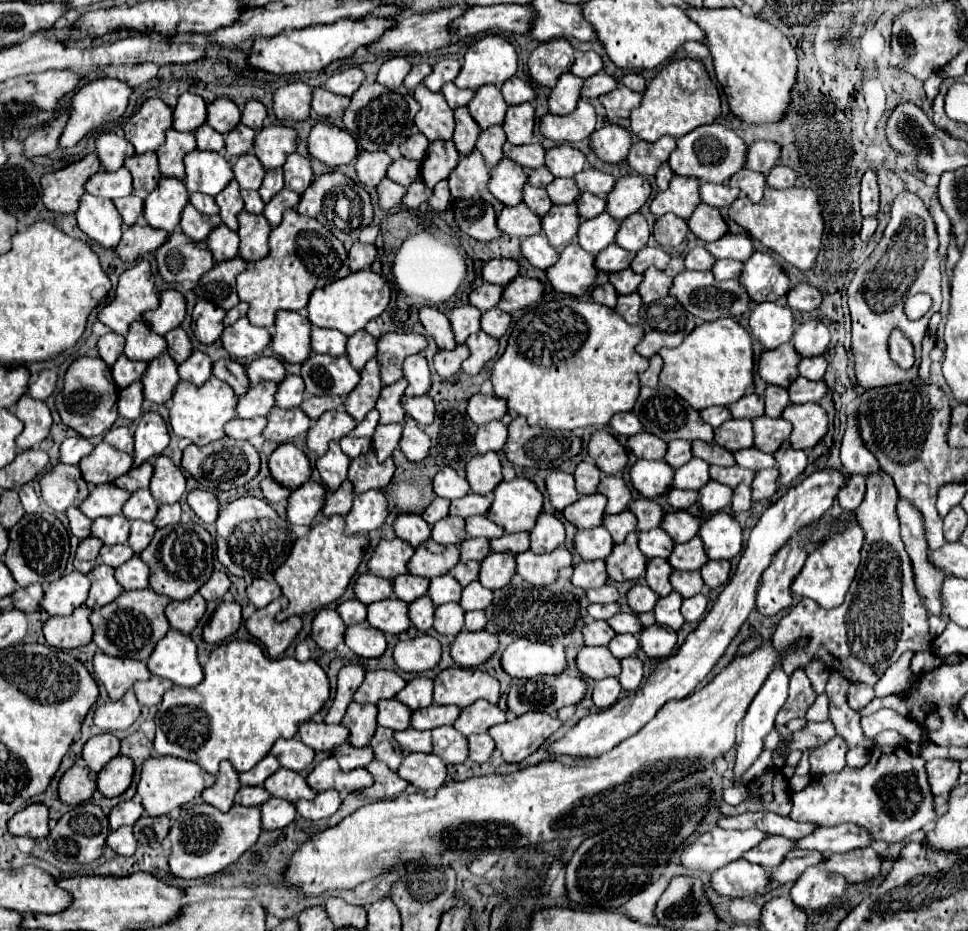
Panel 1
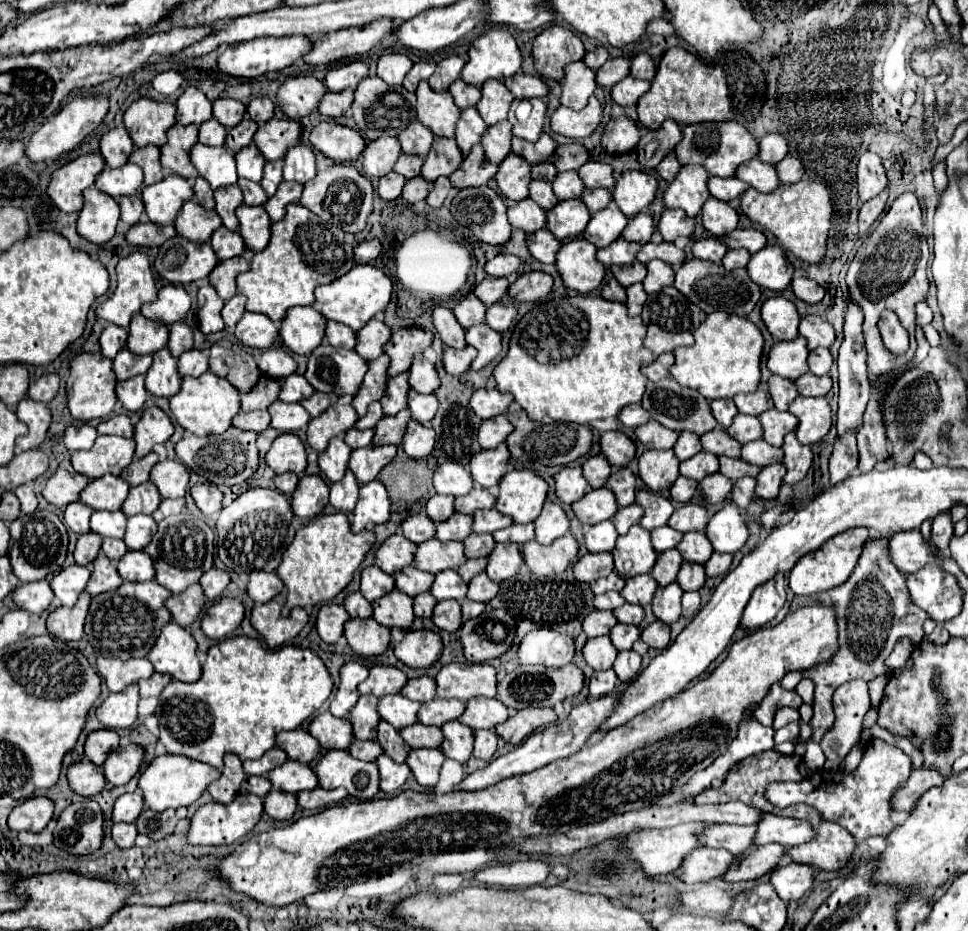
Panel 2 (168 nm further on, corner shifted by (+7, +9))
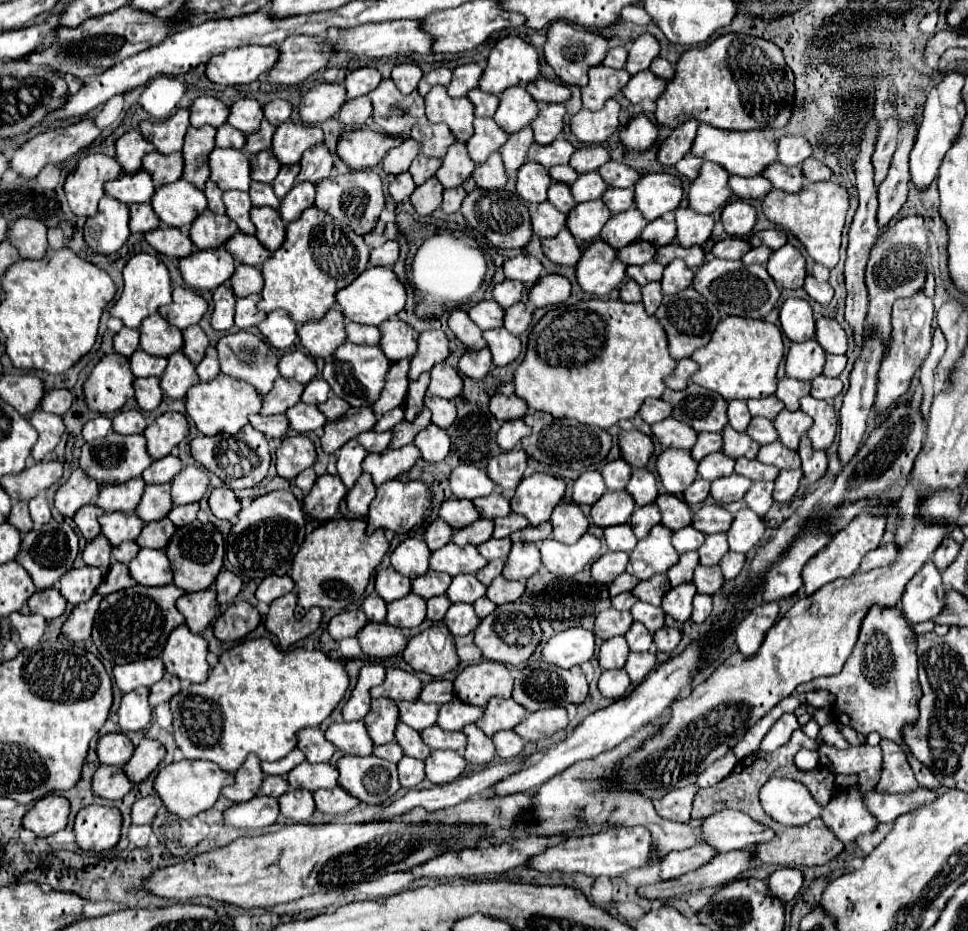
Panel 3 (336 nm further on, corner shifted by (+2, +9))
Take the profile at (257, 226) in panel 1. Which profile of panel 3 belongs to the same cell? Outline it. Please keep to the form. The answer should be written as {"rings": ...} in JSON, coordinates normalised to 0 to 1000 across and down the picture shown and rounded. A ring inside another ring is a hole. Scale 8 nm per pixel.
{"rings":[[[262,222],[258,231],[260,231],[260,240],[264,242],[264,257],[277,270],[285,270],[295,255],[295,244],[289,229],[279,222]]]}

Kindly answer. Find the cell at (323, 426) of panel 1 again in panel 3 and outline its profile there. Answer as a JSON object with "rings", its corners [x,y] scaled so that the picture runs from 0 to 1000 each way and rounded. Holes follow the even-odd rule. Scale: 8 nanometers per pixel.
{"rings":[[[380,437],[368,439],[362,446],[355,446],[353,450],[339,452],[335,456],[335,467],[333,467],[333,482],[337,487],[347,487],[355,476],[362,472],[370,469],[376,463],[382,463],[388,456],[386,441]]]}

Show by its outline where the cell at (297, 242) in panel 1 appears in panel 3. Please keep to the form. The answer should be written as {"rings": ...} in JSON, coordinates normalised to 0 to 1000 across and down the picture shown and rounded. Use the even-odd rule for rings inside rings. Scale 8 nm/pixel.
{"rings":[[[320,222],[310,235],[295,242],[295,259],[271,285],[273,310],[267,332],[275,336],[283,332],[300,334],[308,351],[318,345],[331,345],[347,325],[347,315],[380,289],[380,278],[382,265],[374,252],[368,252],[357,240],[349,240],[337,227]]]}

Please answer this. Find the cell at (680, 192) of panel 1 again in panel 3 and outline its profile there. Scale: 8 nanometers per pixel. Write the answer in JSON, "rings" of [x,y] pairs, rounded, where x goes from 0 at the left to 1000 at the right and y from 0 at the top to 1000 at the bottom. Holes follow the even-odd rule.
{"rings":[[[729,173],[725,177],[723,190],[717,192],[713,199],[713,207],[711,207],[713,222],[721,229],[738,229],[746,224],[756,212],[752,192],[754,192],[754,186],[750,186],[748,179],[742,179],[742,175]]]}

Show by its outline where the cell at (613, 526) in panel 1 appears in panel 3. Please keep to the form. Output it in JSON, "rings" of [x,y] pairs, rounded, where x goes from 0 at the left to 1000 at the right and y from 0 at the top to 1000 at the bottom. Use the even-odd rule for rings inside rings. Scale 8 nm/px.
{"rings":[[[674,540],[674,542],[667,542],[667,545],[659,545],[651,557],[651,564],[657,573],[659,579],[667,579],[671,568],[676,564],[680,564],[684,560],[684,553],[682,553],[682,547]]]}

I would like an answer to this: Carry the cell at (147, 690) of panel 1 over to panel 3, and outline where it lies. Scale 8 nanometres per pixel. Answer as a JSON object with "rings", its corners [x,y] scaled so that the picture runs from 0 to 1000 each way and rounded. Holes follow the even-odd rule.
{"rings":[[[171,723],[167,731],[163,731],[155,738],[155,757],[161,759],[163,755],[176,753],[184,742],[186,742],[186,729],[182,725]]]}

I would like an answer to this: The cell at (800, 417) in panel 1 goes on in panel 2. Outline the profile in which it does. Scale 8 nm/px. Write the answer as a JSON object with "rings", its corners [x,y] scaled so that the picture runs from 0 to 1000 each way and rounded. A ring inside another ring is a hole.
{"rings":[[[823,426],[815,435],[815,444],[825,450],[821,465],[830,478],[848,474],[858,459],[858,439],[852,426]]]}

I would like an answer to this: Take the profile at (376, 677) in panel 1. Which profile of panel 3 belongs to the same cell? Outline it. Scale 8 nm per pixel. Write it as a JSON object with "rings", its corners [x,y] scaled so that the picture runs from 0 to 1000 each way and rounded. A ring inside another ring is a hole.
{"rings":[[[401,719],[399,731],[390,738],[386,738],[384,751],[401,749],[407,753],[430,753],[434,747],[436,734],[428,723],[415,721],[415,719]]]}

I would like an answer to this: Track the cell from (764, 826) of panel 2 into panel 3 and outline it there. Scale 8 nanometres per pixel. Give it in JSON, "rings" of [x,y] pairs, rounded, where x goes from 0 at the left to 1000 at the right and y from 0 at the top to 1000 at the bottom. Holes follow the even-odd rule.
{"rings":[[[748,869],[725,882],[725,903],[740,912],[740,916],[750,916],[756,912],[775,912],[779,905],[798,901],[795,888],[779,884],[771,873]]]}

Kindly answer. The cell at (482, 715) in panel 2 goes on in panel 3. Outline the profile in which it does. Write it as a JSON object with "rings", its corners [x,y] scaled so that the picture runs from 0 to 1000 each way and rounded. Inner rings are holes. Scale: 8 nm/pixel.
{"rings":[[[506,751],[502,768],[492,777],[504,792],[519,783],[531,783],[543,772],[543,762],[531,751]]]}

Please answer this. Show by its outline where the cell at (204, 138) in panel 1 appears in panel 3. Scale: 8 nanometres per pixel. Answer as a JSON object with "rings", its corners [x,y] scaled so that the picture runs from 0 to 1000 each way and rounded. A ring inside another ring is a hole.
{"rings":[[[231,132],[229,136],[225,136],[223,143],[223,158],[242,158],[242,160],[250,160],[254,156],[254,145],[246,139],[242,139],[240,134]]]}

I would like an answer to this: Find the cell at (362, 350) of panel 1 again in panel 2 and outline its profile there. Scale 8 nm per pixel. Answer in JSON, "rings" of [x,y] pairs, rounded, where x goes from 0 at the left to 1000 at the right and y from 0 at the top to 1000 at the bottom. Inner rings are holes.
{"rings":[[[383,343],[367,360],[369,360],[369,371],[367,371],[369,381],[373,381],[377,388],[383,388],[396,379],[396,371],[402,366],[404,356],[398,347]]]}

